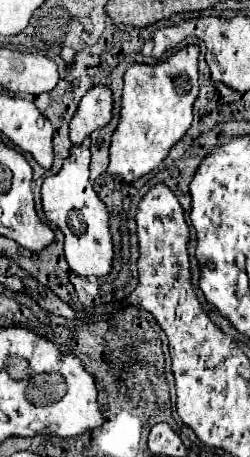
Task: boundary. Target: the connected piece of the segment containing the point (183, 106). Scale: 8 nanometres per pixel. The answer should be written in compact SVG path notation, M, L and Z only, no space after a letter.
M190 44L164 62L132 64L124 72L120 120L110 142L108 172L134 182L154 170L168 150L186 134L192 122L192 104L198 96L198 46Z

